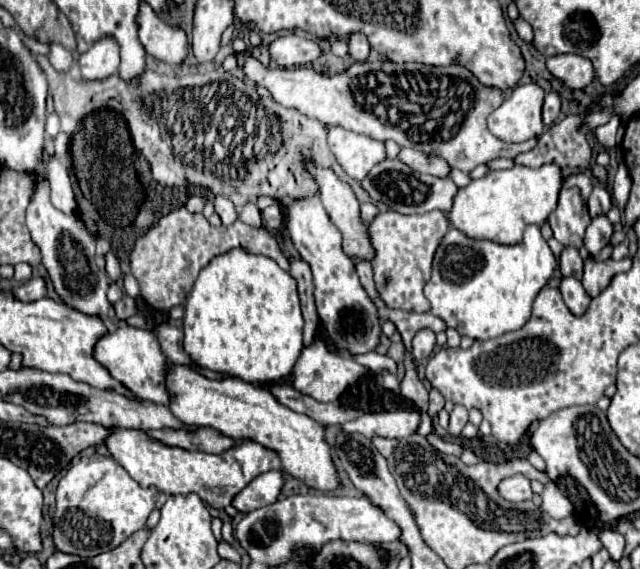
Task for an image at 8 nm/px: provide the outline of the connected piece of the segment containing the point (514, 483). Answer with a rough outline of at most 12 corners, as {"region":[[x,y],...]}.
{"region":[[512,475],[498,483],[498,495],[510,503],[532,499],[530,481]]}

